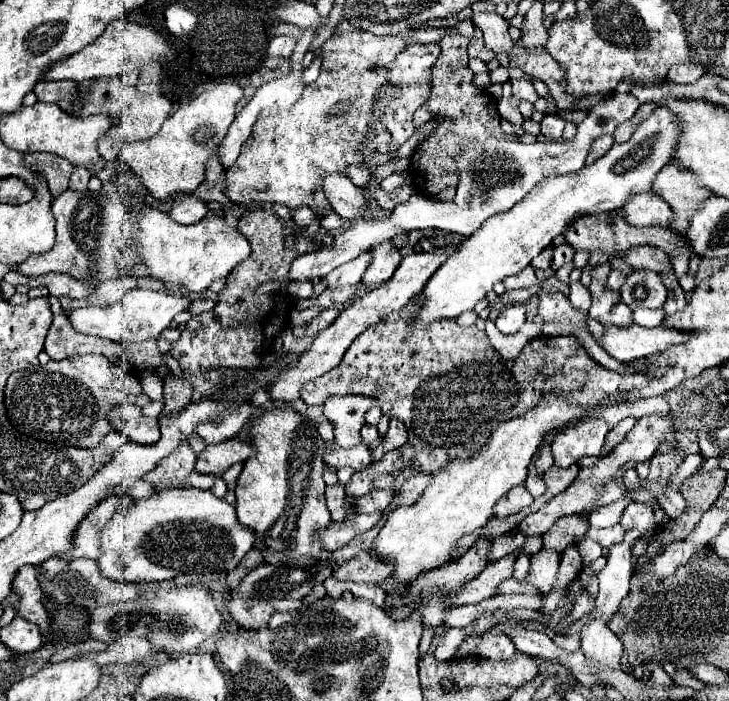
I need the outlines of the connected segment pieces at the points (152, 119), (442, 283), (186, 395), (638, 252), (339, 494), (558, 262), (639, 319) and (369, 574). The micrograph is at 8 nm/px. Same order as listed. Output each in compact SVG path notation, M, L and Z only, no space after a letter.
M105 77L105 79L87 79L87 81L39 81L33 89L39 101L55 103L65 113L73 117L91 117L91 115L105 115L111 117L111 129L99 137L99 155L105 161L113 161L123 151L123 145L149 139L153 137L163 121L169 117L171 103L165 95L145 95L139 93L135 87L127 85L121 77Z
M659 107L637 127L627 143L613 145L607 155L597 159L593 165L585 165L577 173L547 177L547 181L541 181L511 211L487 219L477 233L467 237L427 281L423 289L425 305L417 315L419 325L437 317L455 319L461 313L471 311L493 289L495 281L503 281L505 277L517 275L525 269L531 259L545 247L553 245L553 239L563 235L575 219L617 211L631 195L651 191L655 175L673 157L677 137L677 121L667 109Z
M169 373L165 377L165 391L163 391L163 399L165 399L165 409L163 409L163 415L173 415L173 413L179 413L183 407L187 407L191 403L191 385Z
M639 245L637 249L631 249L623 255L623 261L631 267L631 271L639 271L639 269L651 269L655 273L663 271L663 267L671 269L671 263L665 255L663 249L655 249L649 245Z
M337 483L337 485L327 487L325 499L327 499L331 519L333 521L343 521L345 519L345 507L343 507L345 505L345 491L343 491L343 485Z
M567 243L553 247L553 261L551 261L551 265L555 269L559 269L563 263L569 263L573 259L573 253L575 253L575 249L571 249L571 245L567 245Z
M637 309L637 311L633 311L633 323L641 325L641 327L657 327L663 319L665 319L663 309L657 309L657 311Z
M367 551L343 563L333 573L337 581L357 581L357 583L383 583L389 575L391 575L391 565L379 561L377 557L371 557Z

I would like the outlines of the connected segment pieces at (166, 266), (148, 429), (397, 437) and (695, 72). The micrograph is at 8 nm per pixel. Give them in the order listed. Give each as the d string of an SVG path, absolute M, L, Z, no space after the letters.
M151 207L135 221L135 239L137 259L147 265L149 277L163 283L177 283L189 293L205 291L215 279L227 277L227 273L251 253L249 241L221 217L209 217L195 225L179 225L167 213Z
M119 405L111 411L109 419L117 431L139 445L155 445L159 441L159 419L145 417L137 405Z
M391 419L389 423L389 431L387 435L383 437L383 441L373 449L373 461L379 461L383 457L383 453L387 453L389 449L395 449L395 447L401 447L407 439L407 429L405 425L399 421L399 419Z
M685 61L685 63L673 65L669 69L667 79L673 81L673 83L695 83L703 73L705 73L705 67L701 67L697 63L691 63L691 61Z

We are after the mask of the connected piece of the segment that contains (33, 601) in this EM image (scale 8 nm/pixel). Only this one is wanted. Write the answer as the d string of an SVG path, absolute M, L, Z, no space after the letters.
M25 565L23 569L19 569L11 589L13 589L13 595L19 601L19 605L15 609L15 615L39 625L39 629L43 633L43 641L47 641L49 639L47 637L47 633L49 633L49 615L45 613L43 603L41 603L43 591L41 591L41 587L37 583L35 567Z

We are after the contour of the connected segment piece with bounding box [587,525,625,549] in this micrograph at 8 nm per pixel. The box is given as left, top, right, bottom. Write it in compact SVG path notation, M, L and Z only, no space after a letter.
M615 525L615 527L609 527L609 529L589 529L587 533L591 537L595 537L601 543L601 547L605 547L605 549L617 545L625 537L625 529L621 525Z

